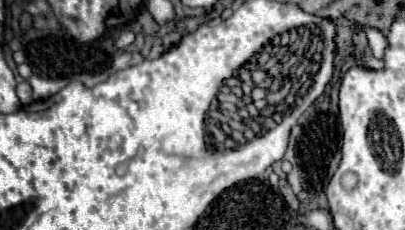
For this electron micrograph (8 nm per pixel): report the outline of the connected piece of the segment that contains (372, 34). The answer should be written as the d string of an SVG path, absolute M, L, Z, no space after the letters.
M367 27L367 41L369 41L369 47L373 49L373 55L377 59L383 59L383 53L385 53L385 47L387 47L387 41L385 41L385 35L379 31L379 29L373 29L373 27Z

